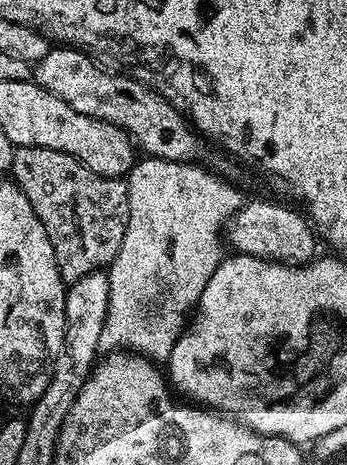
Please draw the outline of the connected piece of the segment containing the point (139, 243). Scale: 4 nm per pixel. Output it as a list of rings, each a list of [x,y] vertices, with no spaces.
[[[141,157],[129,171],[127,233],[123,233],[123,245],[107,268],[107,317],[103,333],[99,333],[99,341],[105,343],[105,347],[109,347],[109,343],[120,343],[132,352],[136,347],[145,347],[145,351],[153,351],[153,355],[169,355],[187,326],[187,316],[196,308],[207,281],[211,281],[211,273],[215,273],[221,263],[223,232],[247,199],[241,196],[239,188],[201,165],[197,161],[180,163]]]

